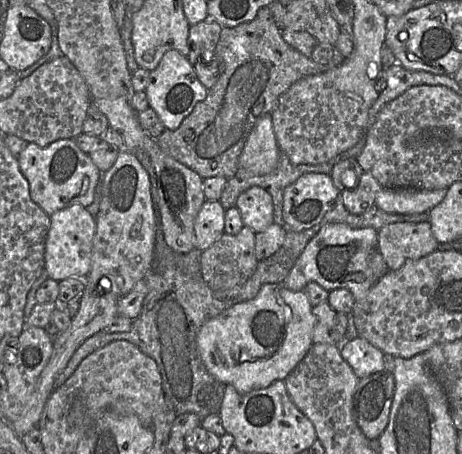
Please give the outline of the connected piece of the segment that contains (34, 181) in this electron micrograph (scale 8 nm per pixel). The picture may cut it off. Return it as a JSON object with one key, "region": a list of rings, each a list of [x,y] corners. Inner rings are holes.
{"region":[[[74,139],[57,140],[45,147],[28,143],[17,159],[20,171],[28,181],[31,200],[47,215],[51,216],[74,204],[84,208],[92,204],[101,172],[90,156],[80,150]]]}

